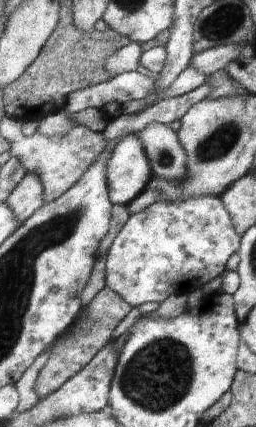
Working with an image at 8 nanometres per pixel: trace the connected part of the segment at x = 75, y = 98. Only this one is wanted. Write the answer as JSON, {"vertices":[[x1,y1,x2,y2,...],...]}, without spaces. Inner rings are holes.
{"vertices":[[123,72,109,81,74,91,67,96,63,108,68,114,73,115,87,107,102,109,111,102,122,104,131,99,145,99,151,91,153,93,157,91,155,83,157,83,157,74]]}

